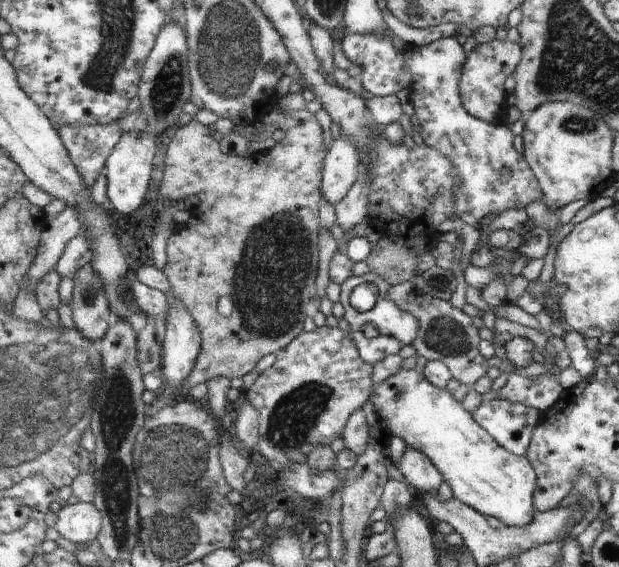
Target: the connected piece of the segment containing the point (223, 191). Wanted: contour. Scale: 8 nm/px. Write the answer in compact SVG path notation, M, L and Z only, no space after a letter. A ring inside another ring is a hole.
M298 109L278 115L273 114L270 120L280 123L285 137L272 149L248 157L224 155L220 142L209 134L207 125L195 118L176 128L168 144L159 191L170 200L190 203L194 217L179 226L168 239L168 263L163 272L170 280L174 295L184 303L200 327L203 347L190 377L184 380L184 385L178 385L182 389L180 393L176 393L169 382L161 387L158 398L152 402L158 411L170 407L169 400L187 394L198 383L206 384L214 377L244 377L256 369L260 359L288 347L304 332L304 321L308 317L306 309L316 293L321 186L328 150L324 147L324 133L314 113ZM222 297L228 297L233 303L233 310L227 317L218 311Z

